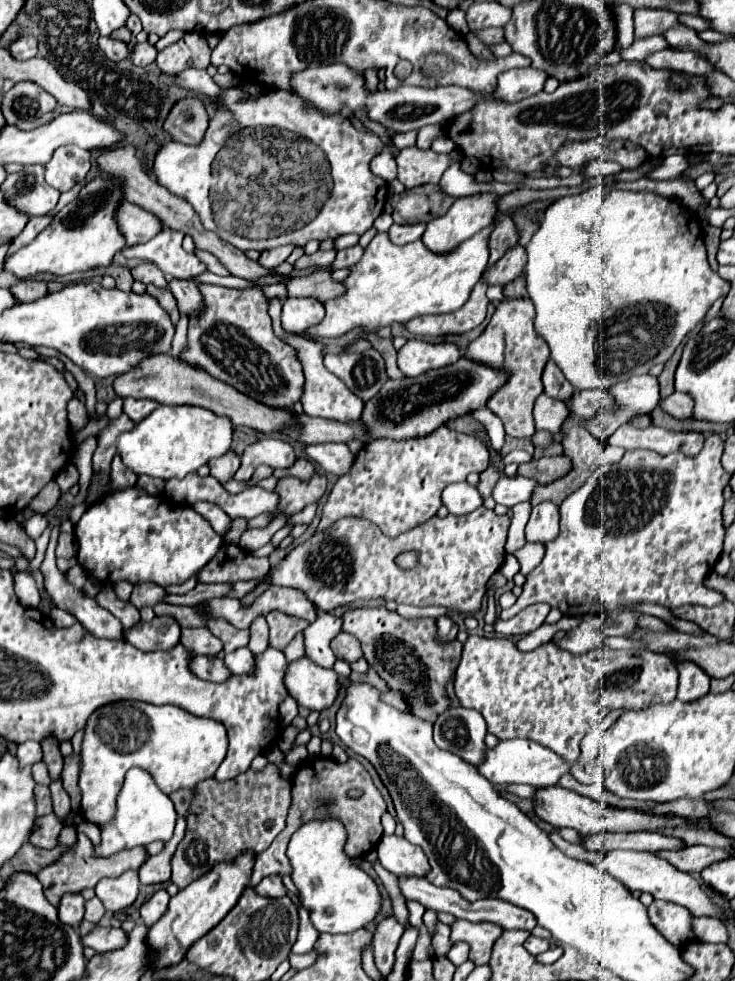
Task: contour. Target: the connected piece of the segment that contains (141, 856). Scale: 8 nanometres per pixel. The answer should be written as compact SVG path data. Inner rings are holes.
M77 833L77 842L69 850L65 850L59 856L57 862L53 862L51 866L39 870L37 878L43 884L43 894L49 900L49 904L53 904L57 908L63 894L67 894L67 892L81 892L85 888L95 888L101 878L115 878L115 876L123 874L127 868L139 870L139 866L145 860L147 860L145 848L131 848L131 850L123 850L123 852L111 854L107 858L95 858L93 856L93 844L91 840L84 833Z

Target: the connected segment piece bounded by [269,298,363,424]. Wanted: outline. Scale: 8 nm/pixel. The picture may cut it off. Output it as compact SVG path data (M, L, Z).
M269 298L269 316L273 320L273 328L277 332L279 338L283 338L285 342L289 342L295 350L297 350L297 356L303 364L303 370L305 370L305 392L303 392L303 410L305 414L309 416L319 416L319 418L327 418L327 420L335 420L335 422L357 422L359 420L359 414L361 414L361 408L363 408L363 400L359 400L337 376L331 376L331 372L327 372L327 368L323 368L323 344L319 342L311 342L311 340L303 340L301 336L297 334L289 334L281 328L281 300L277 298Z

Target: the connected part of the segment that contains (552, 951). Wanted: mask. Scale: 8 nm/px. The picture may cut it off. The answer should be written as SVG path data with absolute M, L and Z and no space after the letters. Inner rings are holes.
M553 946L553 948L549 948L547 952L539 954L537 960L539 960L541 964L553 964L553 962L559 960L561 956L563 956L563 948L561 948L561 946Z

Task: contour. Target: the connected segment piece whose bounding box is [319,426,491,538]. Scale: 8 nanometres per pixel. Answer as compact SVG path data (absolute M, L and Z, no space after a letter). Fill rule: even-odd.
M443 426L423 440L375 440L357 454L351 470L333 484L323 506L319 530L345 516L361 516L377 524L385 536L395 538L435 516L441 508L443 488L453 482L465 482L471 472L485 472L489 460L483 430L463 434Z

